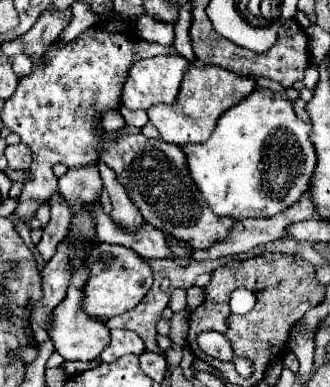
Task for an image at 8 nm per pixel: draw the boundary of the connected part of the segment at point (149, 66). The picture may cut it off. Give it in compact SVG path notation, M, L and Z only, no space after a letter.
M158 55L158 57L134 63L130 67L126 83L122 87L122 105L132 111L136 111L136 109L146 111L148 107L152 107L156 103L172 103L178 95L186 65L188 65L188 61L178 55Z

